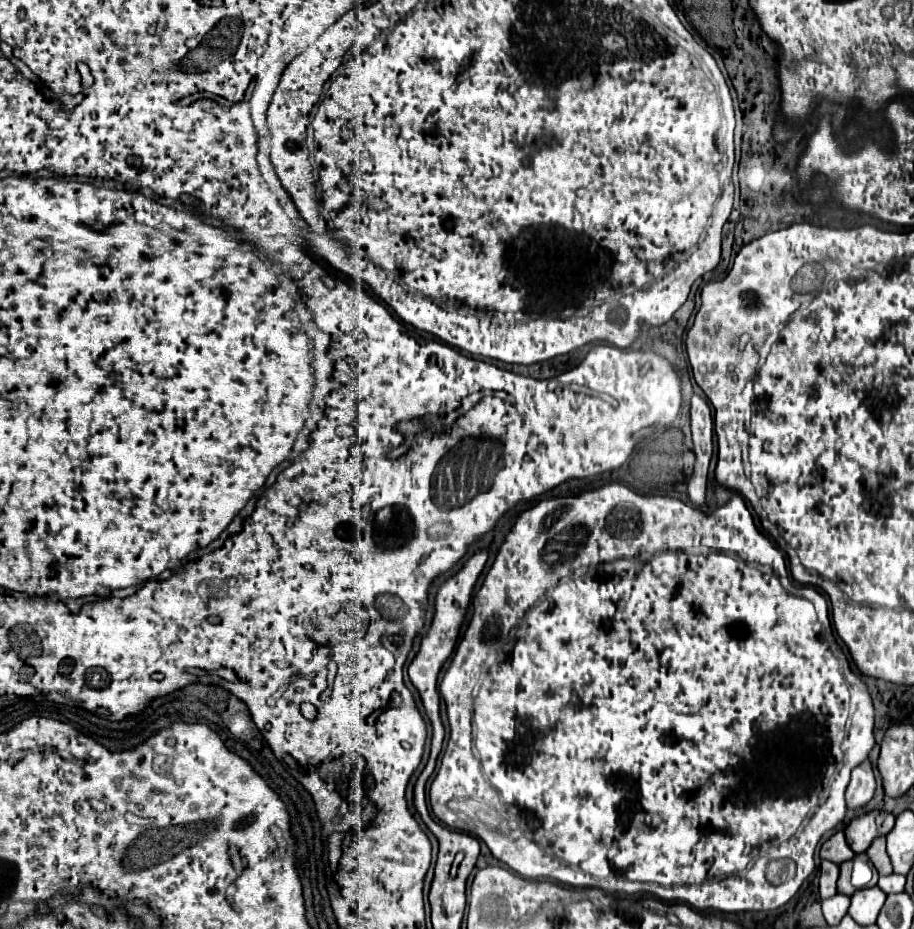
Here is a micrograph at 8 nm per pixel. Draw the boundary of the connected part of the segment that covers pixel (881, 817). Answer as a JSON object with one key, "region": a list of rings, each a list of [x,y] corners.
{"region":[[[871,809],[869,813],[863,813],[855,817],[847,827],[845,827],[845,837],[847,843],[855,853],[867,851],[871,841],[879,835],[887,835],[893,829],[895,815],[879,809]]]}

